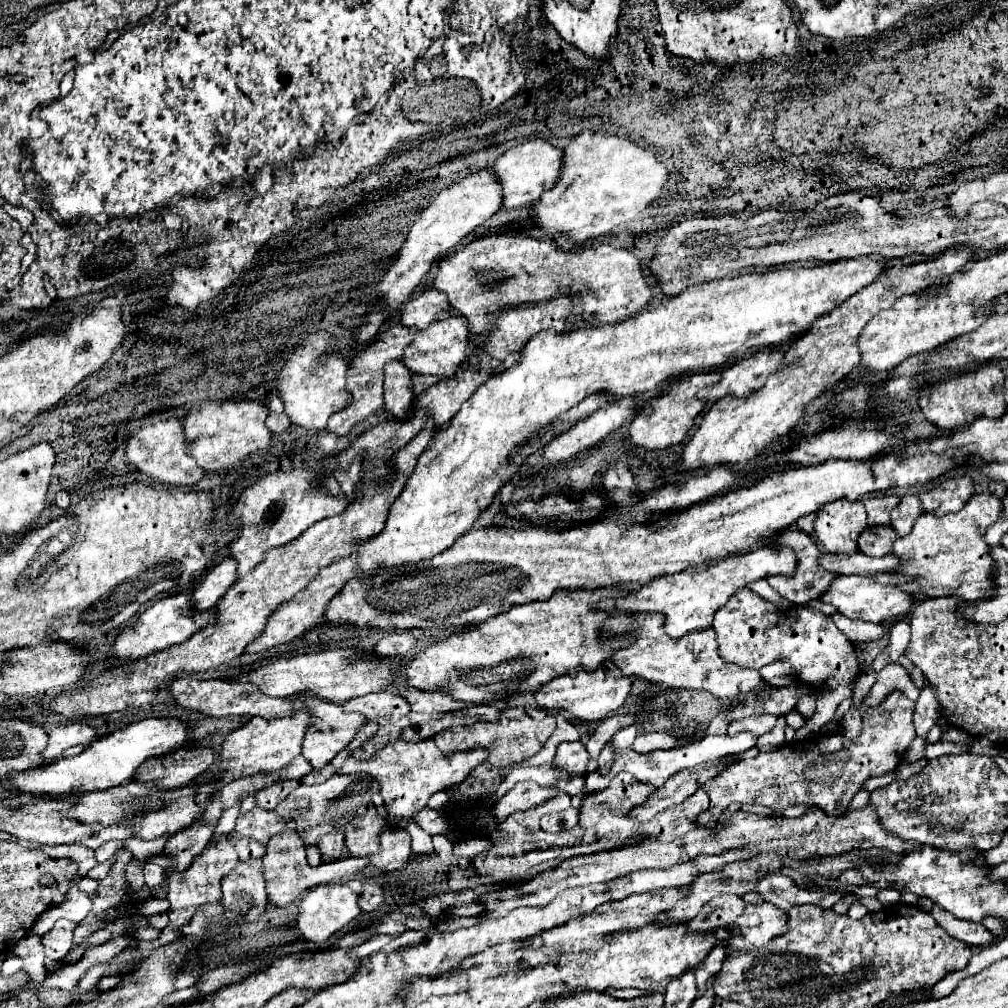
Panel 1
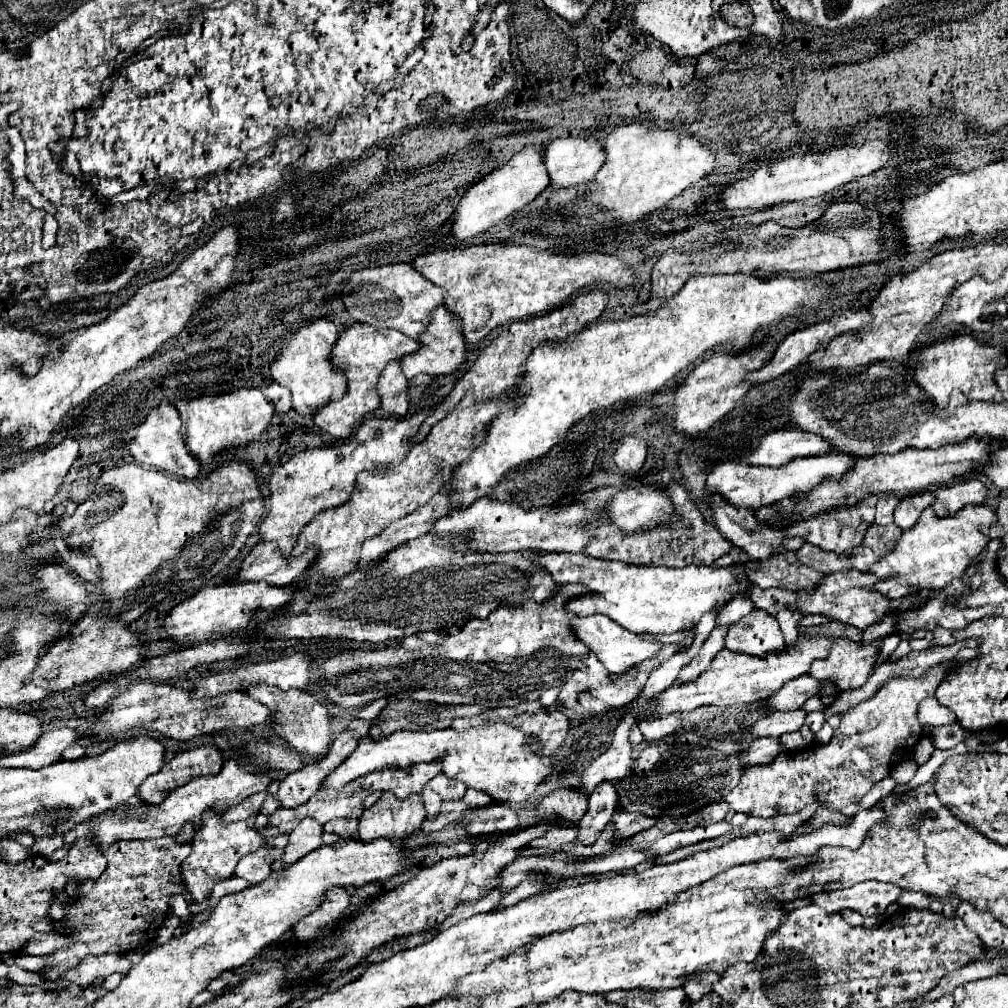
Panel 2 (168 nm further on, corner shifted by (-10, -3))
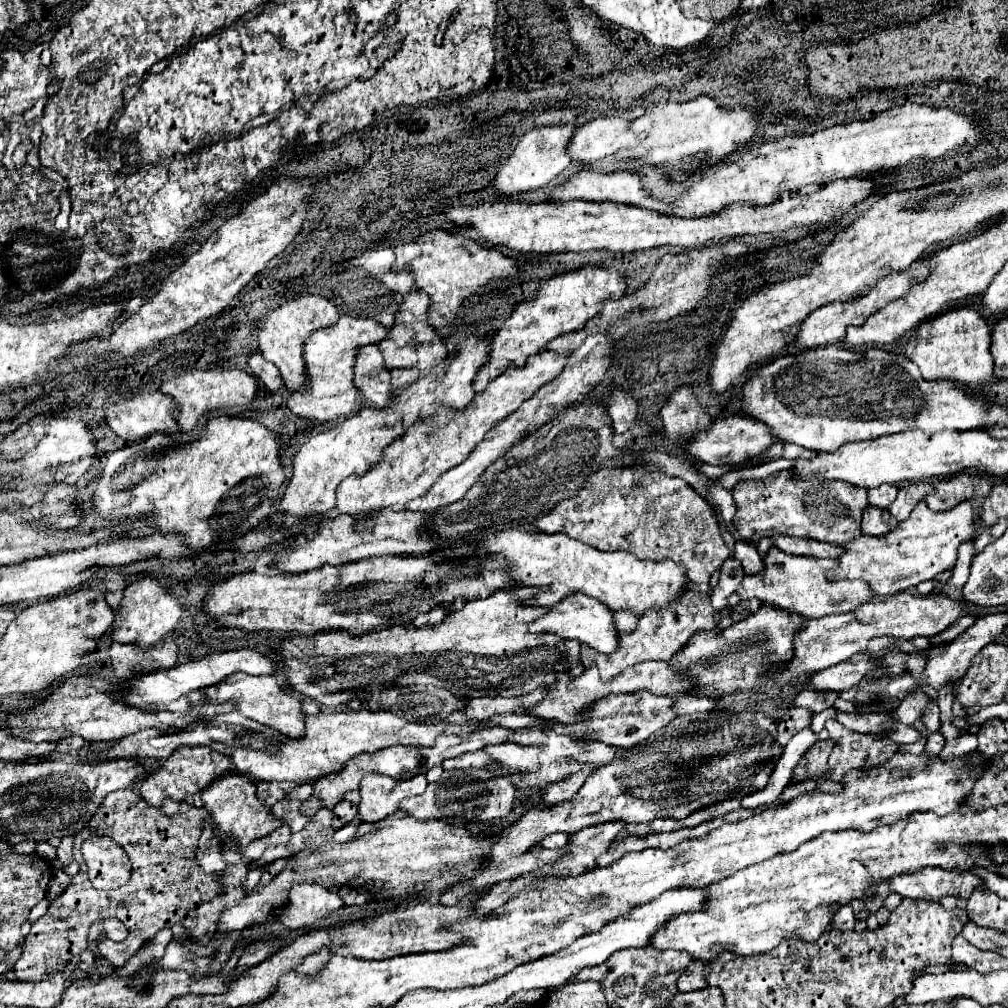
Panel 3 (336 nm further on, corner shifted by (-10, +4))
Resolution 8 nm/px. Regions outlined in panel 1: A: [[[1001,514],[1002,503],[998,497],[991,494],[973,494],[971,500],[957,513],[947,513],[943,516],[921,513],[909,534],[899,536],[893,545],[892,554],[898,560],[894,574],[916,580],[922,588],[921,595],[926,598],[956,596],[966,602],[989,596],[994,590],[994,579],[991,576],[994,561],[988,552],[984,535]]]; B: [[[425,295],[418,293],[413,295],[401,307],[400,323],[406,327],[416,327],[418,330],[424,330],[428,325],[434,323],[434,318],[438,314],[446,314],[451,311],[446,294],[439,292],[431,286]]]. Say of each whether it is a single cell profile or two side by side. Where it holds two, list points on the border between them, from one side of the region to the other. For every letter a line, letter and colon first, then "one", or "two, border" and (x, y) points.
A: one
B: one

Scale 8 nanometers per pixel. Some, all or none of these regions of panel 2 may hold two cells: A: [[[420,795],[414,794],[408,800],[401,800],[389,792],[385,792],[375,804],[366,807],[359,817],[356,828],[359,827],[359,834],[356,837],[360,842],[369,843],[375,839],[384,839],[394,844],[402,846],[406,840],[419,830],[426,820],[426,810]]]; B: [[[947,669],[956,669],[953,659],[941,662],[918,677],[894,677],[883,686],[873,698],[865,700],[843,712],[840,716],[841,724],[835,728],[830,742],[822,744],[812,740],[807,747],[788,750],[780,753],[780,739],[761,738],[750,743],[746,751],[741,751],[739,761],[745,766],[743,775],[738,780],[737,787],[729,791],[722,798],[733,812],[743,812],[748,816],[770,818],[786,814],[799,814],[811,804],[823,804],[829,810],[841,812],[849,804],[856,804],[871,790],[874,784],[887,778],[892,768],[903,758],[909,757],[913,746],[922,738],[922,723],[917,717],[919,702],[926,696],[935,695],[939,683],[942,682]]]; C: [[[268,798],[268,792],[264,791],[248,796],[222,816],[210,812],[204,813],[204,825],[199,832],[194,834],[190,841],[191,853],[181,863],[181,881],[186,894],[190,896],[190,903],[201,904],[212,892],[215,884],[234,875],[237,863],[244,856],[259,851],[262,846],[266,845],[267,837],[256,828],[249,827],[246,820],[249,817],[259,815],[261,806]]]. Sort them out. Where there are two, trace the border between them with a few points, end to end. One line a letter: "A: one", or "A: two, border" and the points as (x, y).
A: one
B: two, border (780, 753), (768, 762), (756, 763), (745, 767)
C: two, border (221, 816), (220, 821), (223, 824), (237, 820), (245, 821)

